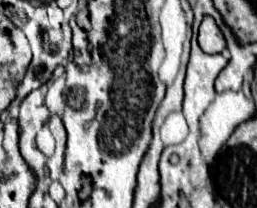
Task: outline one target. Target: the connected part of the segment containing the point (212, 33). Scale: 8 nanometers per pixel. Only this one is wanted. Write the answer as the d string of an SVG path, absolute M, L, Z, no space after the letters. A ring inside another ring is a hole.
M204 17L198 27L198 45L204 53L222 53L226 49L224 35L212 17Z

